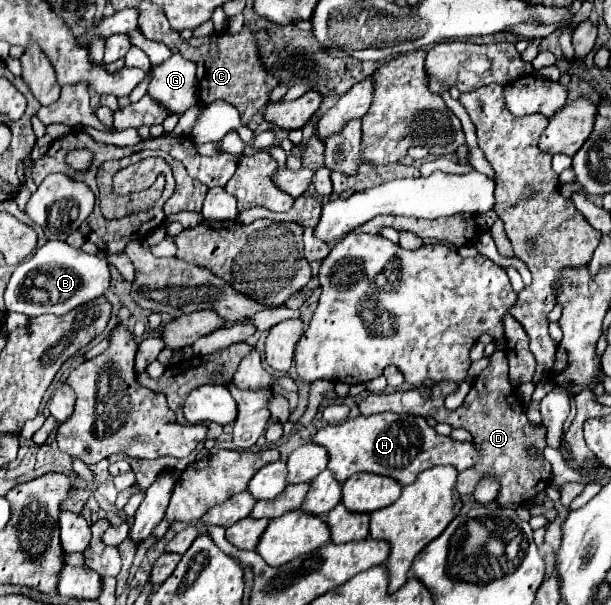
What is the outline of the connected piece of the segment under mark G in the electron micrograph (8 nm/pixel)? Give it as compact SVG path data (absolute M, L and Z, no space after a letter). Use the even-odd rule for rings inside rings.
M179 52L150 68L148 94L176 114L184 114L198 102L196 86L196 66L194 62L182 58Z

